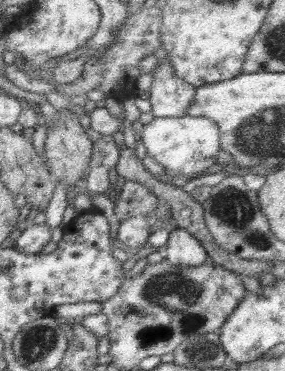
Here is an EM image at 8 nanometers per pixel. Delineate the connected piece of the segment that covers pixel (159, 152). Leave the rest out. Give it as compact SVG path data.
M202 116L155 117L152 122L143 125L140 148L142 154L153 157L167 174L198 178L220 158L218 152L223 150L221 129L216 121Z

